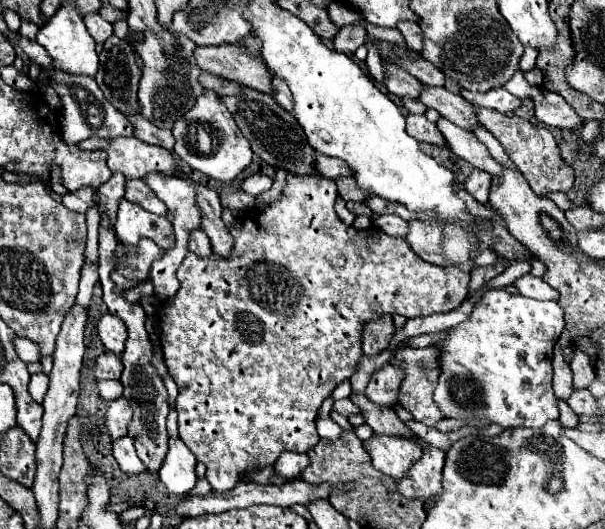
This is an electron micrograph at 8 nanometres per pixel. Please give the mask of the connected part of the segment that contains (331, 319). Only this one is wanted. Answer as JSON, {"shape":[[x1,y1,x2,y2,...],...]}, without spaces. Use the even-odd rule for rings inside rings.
{"shape":[[288,175,282,195,276,203,262,211,254,211,254,215,244,215,240,221,234,221,228,227,228,233,234,239,232,253,228,257,200,257,200,255,186,255,180,269,176,271,176,277,180,281,178,293,168,301,162,303,156,317,160,325,160,345,164,363,170,371,170,377,178,385,180,393,176,399,176,411,178,411,178,427,180,427,180,439,186,443,186,447,192,451,192,455,202,461,208,471,208,481,214,491,228,491,232,489,240,477,246,471,260,471,264,467,270,467,276,463,276,459,284,451,294,453,306,453,320,441,316,433,316,415,322,405,322,401,340,385,344,379,348,379,358,359,362,357,362,325,370,319,376,319,382,313,400,313,404,317,422,317,432,313,446,313,462,305,462,301,468,295,468,283,470,273,462,269,452,267,438,267,432,263,422,261,418,255,412,253,408,241,404,237,390,237,386,233,380,233,378,229,370,227,368,231,358,231,354,227,348,227,340,221,340,217,334,211,334,203,338,197,338,187,332,179,320,177,320,175]]}

